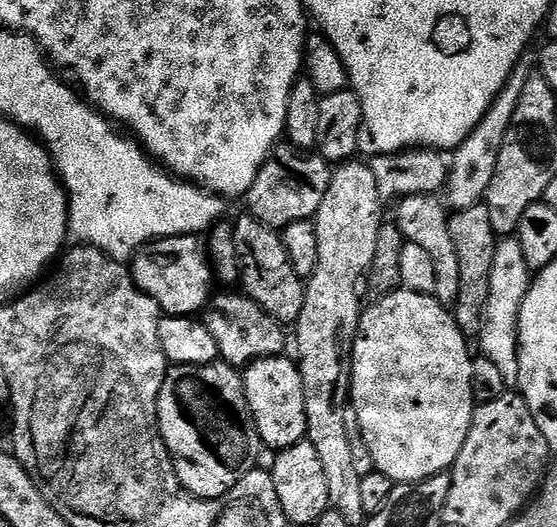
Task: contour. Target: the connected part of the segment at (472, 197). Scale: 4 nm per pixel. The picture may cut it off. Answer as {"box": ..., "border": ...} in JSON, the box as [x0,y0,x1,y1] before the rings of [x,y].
{"box":[444,62,532,210],"border":[[[526,62],[518,63],[500,94],[494,97],[488,114],[480,118],[476,130],[472,130],[472,134],[464,138],[461,146],[453,149],[450,177],[446,180],[444,189],[445,203],[451,209],[461,210],[483,203],[488,186],[492,182],[492,174],[496,174],[496,162],[500,158],[500,146],[504,146],[504,134],[508,134],[508,126],[512,126],[512,114],[516,114],[516,106],[520,106],[520,94],[524,94],[524,86],[531,75],[532,68],[530,69]]]}

